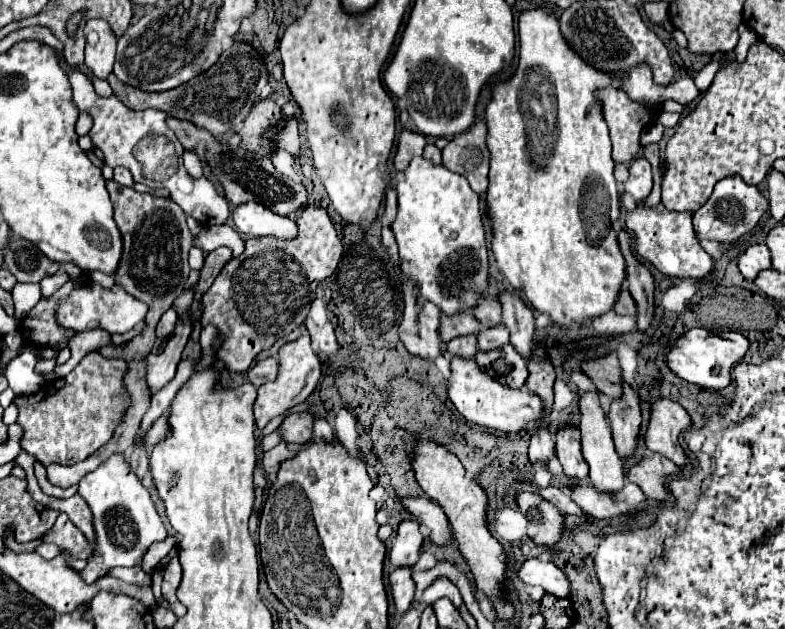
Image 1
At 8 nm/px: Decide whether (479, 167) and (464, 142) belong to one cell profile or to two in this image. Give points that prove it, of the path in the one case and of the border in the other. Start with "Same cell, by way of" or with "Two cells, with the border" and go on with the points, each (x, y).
Same cell, by way of (473, 153)

